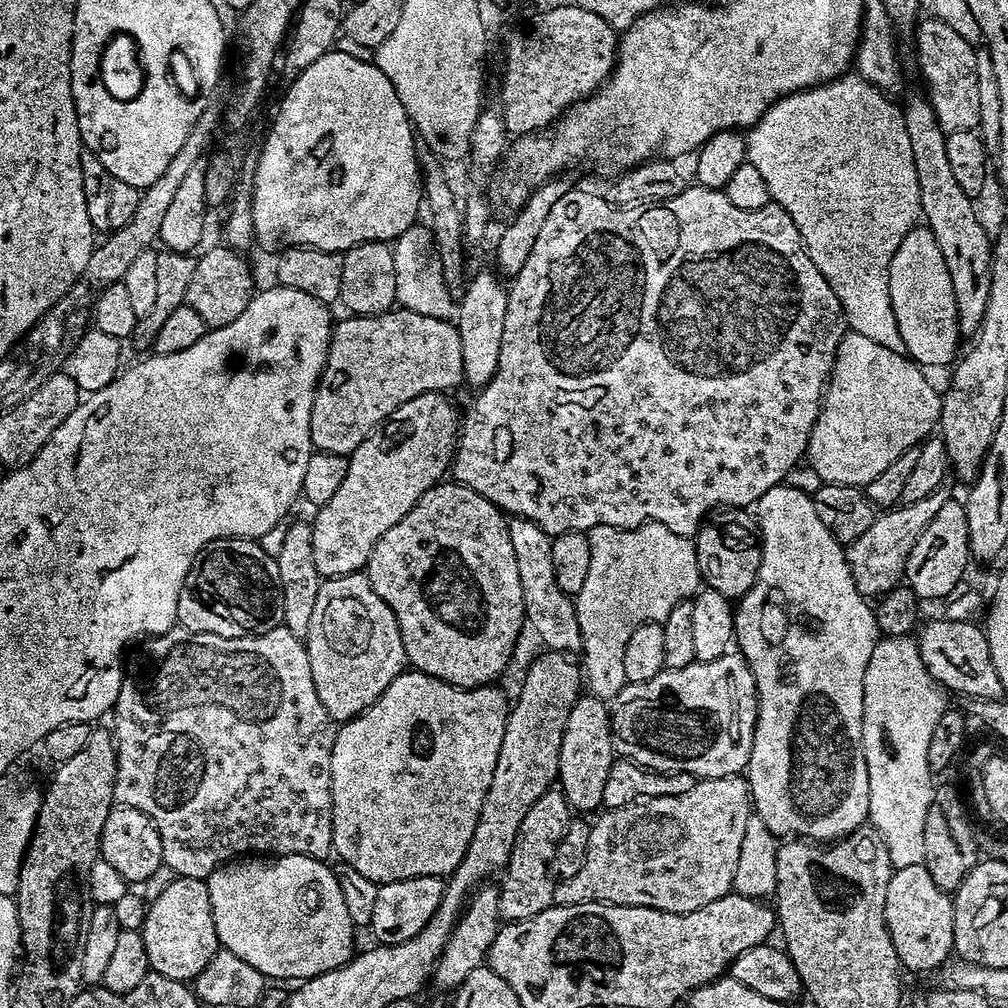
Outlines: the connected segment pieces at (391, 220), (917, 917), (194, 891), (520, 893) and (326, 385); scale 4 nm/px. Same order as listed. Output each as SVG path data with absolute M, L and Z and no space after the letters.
M337 50L327 52L318 62L306 66L300 75L291 81L288 93L280 100L280 109L268 128L268 137L264 140L256 156L256 173L252 175L252 217L256 244L264 248L283 250L303 246L317 248L327 252L345 253L366 242L395 242L406 230L410 230L422 212L422 177L418 162L415 160L414 125L408 119L406 110L386 74L375 62L368 63L352 58Z
M923 864L896 868L890 878L890 886L886 892L886 910L884 917L888 923L888 933L892 936L894 950L898 954L901 965L912 972L932 972L944 959L953 955L954 949L954 910L953 897L940 889Z
M176 876L153 898L144 913L146 954L151 971L166 978L192 982L200 975L221 947L214 926L210 894L205 881Z
M556 786L549 788L542 798L538 798L538 802L534 802L534 806L530 806L530 810L526 810L526 818L522 818L522 826L518 826L512 856L502 872L504 884L498 898L501 921L534 918L534 914L542 914L542 910L552 907L558 883L558 877L552 871L554 854L558 850L558 842L562 842L562 834L566 834L566 826L573 818L574 812L568 807L568 799Z
M409 308L379 312L376 316L347 317L335 321L332 341L328 344L328 357L316 386L314 406L310 414L310 438L316 452L329 452L347 457L375 428L392 417L394 410L410 398L427 392L447 393L448 388L464 384L462 370L462 344L455 323L451 319L430 318L412 312Z

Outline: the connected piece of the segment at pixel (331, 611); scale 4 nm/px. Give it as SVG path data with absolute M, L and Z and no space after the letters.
M363 571L334 576L321 583L314 614L310 614L306 643L314 690L318 690L318 698L330 718L337 722L353 720L359 712L366 711L408 664L394 610L378 598Z

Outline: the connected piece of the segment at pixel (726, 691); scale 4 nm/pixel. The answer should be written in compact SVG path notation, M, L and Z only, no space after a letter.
M729 650L713 660L697 660L681 668L664 668L654 678L625 684L610 701L612 743L617 757L633 760L661 774L680 772L702 780L726 778L748 767L756 729L756 679L739 651Z

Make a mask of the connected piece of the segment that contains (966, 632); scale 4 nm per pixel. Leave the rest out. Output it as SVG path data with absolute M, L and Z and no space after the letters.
M932 620L925 628L923 625L919 629L920 653L929 674L945 689L960 696L998 700L1005 695L1006 689L998 678L998 670L990 654L987 631L978 625L970 620Z

